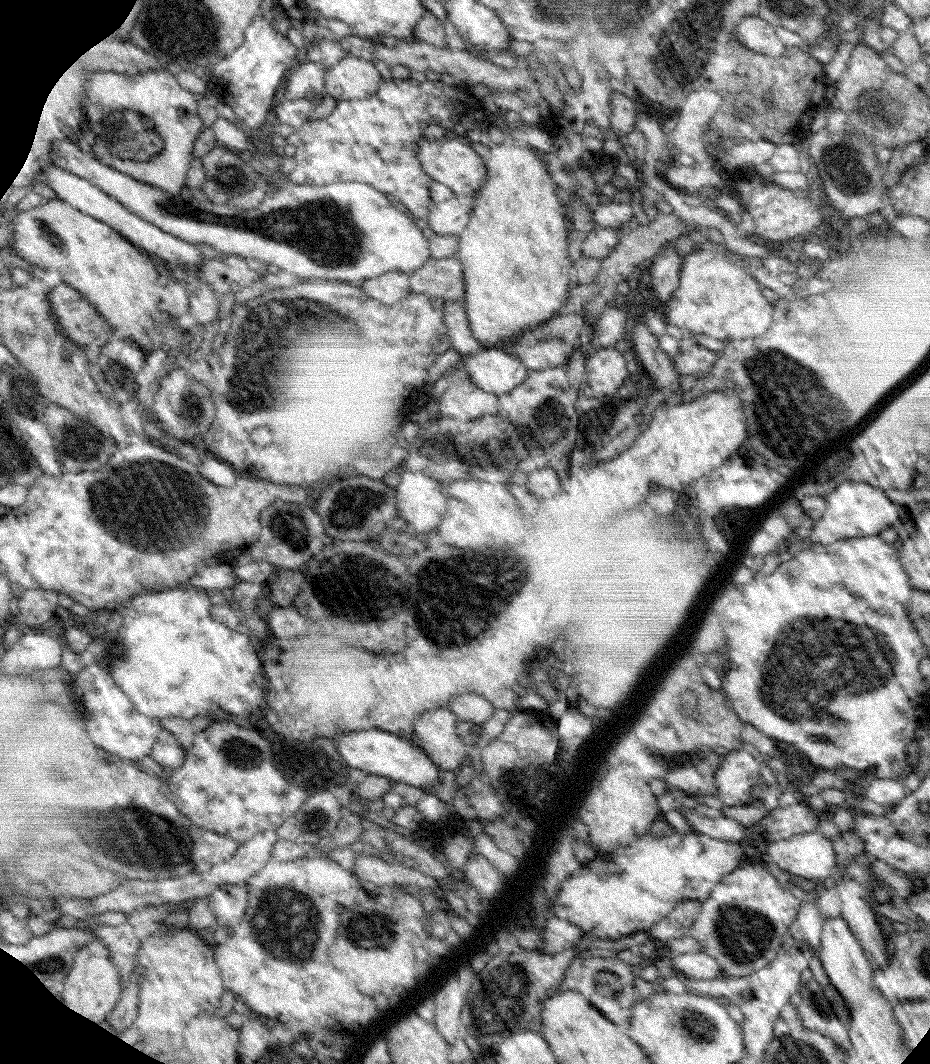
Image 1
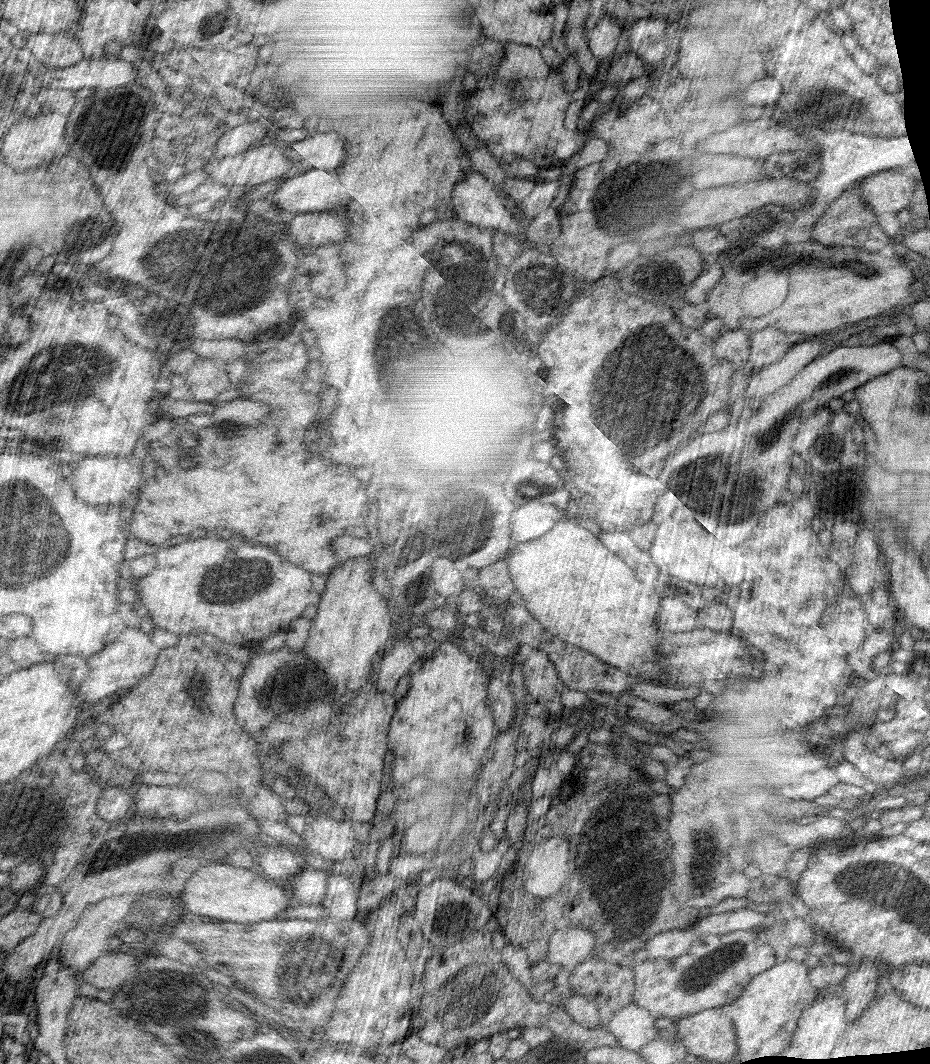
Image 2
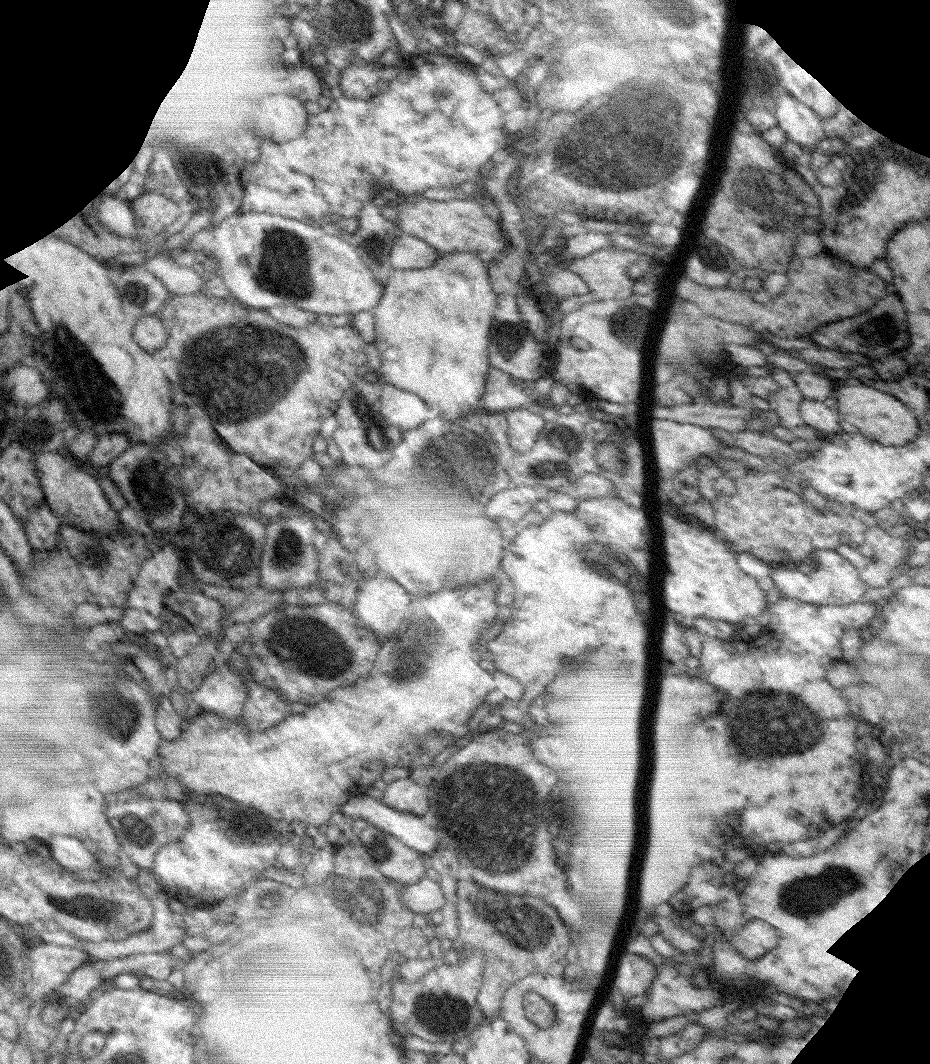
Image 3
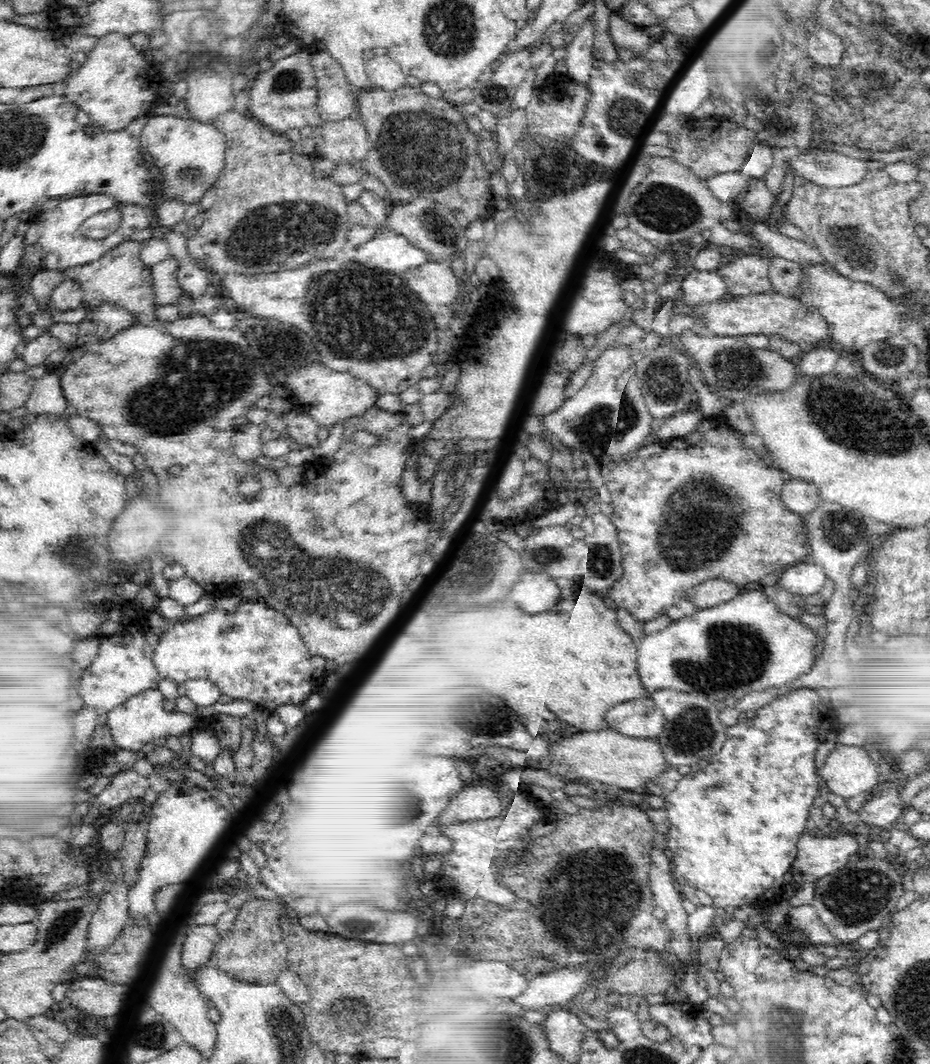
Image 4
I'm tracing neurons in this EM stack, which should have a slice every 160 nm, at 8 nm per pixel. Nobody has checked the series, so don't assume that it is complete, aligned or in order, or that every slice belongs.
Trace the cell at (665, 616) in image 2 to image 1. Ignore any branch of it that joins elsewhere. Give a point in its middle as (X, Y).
(449, 216)

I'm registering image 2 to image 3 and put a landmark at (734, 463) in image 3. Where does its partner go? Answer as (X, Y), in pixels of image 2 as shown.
(269, 742)

